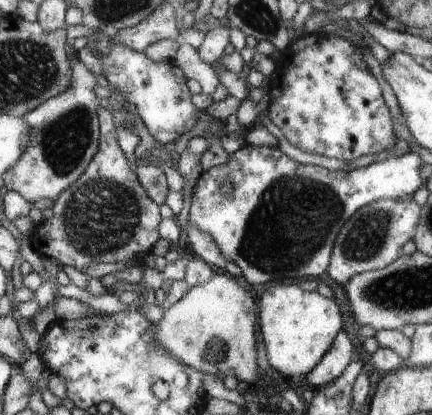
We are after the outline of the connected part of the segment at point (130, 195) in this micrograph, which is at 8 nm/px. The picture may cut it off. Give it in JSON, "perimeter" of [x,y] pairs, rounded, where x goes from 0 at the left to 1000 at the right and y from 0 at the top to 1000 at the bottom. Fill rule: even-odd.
{"perimeter":[[[234,258],[227,267],[227,275],[229,275],[229,354],[227,354],[227,361],[222,364],[222,371],[213,378],[208,395],[204,395],[204,400],[199,402],[199,410],[194,410],[194,414],[162,448],[157,448],[157,453],[146,465],[139,465],[132,472],[120,499],[123,520],[113,528],[106,528],[102,535],[95,535],[88,545],[81,545],[79,557],[72,566],[76,602],[83,610],[93,612],[97,622],[116,619],[116,622],[123,622],[125,627],[132,627],[146,641],[171,641],[176,651],[181,651],[183,655],[190,655],[190,660],[194,660],[197,667],[199,667],[199,658],[194,653],[199,651],[204,641],[208,641],[208,636],[229,634],[229,631],[278,631],[278,629],[292,631],[292,627],[301,627],[303,622],[310,622],[315,612],[347,612],[352,607],[352,598],[356,588],[361,588],[361,581],[373,571],[366,564],[366,542],[370,540],[370,533],[377,528],[375,520],[370,518],[368,496],[343,472],[343,465],[333,458],[333,453],[329,453],[329,446],[324,443],[324,436],[319,434],[317,419],[301,407],[301,400],[299,400],[301,390],[296,388],[296,383],[292,383],[292,373],[287,373],[287,366],[282,364],[282,359],[278,359],[278,352],[273,349],[273,337],[271,337],[273,330],[269,325],[266,306],[264,306],[262,270]]]}

